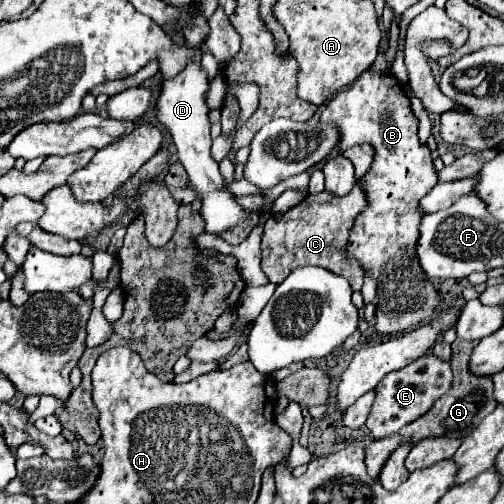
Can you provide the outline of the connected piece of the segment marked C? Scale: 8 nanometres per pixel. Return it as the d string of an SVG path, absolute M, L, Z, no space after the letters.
M356 183L350 195L338 197L322 191L318 195L310 195L310 199L304 199L282 215L270 217L262 233L262 271L272 283L282 283L294 269L304 265L318 265L346 277L352 289L358 291L362 287L364 271L356 259L350 259L346 247L350 231L354 227L354 219L366 207L366 193L362 191L362 185Z

